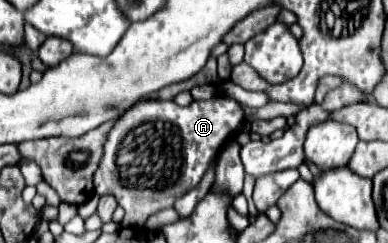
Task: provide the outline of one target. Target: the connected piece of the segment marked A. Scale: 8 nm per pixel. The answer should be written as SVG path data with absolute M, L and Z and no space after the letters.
M217 95L207 101L193 101L187 107L165 99L139 101L115 121L113 129L107 135L107 141L103 145L103 159L93 177L95 193L115 195L117 203L125 209L125 217L121 221L123 227L143 227L151 215L173 207L179 197L199 185L199 181L207 173L207 167L211 167L215 155L221 151L223 143L233 139L233 133L237 135L245 121L247 119L243 107L229 95Z

